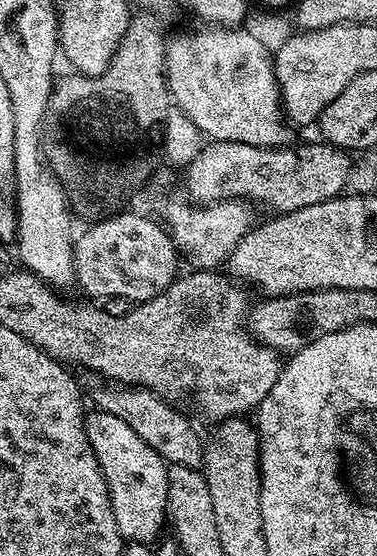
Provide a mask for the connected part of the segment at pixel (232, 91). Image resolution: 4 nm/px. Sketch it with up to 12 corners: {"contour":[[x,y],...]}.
{"contour":[[218,24],[166,39],[167,91],[208,139],[287,146],[273,54]]}

